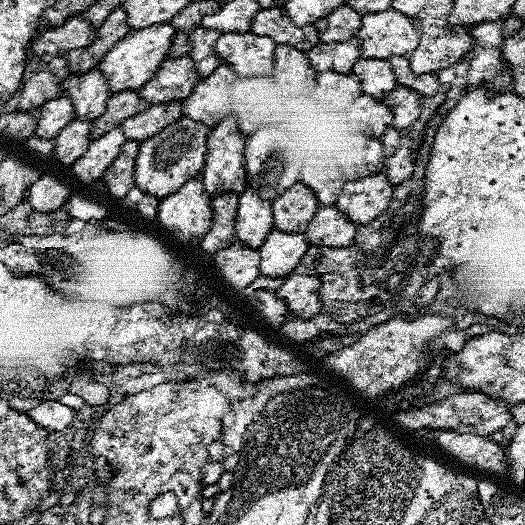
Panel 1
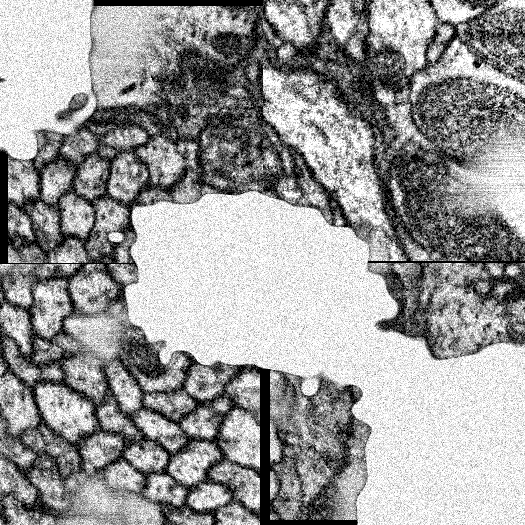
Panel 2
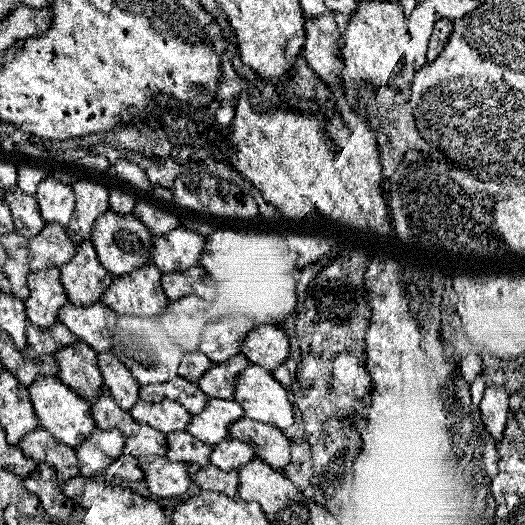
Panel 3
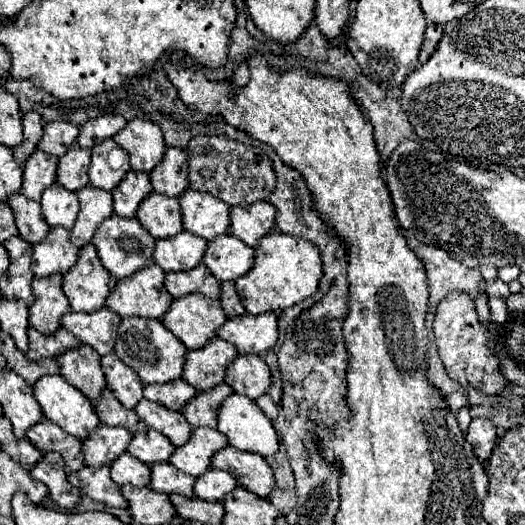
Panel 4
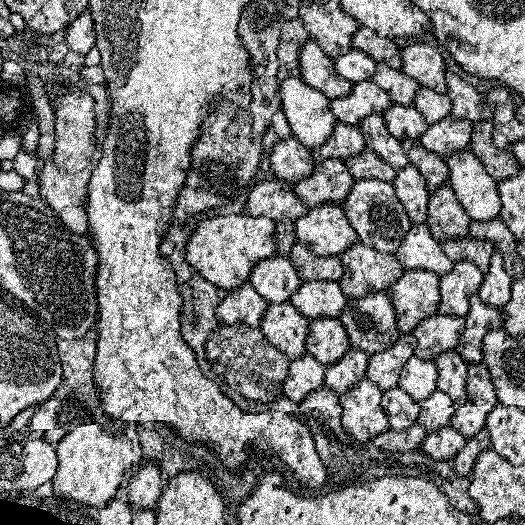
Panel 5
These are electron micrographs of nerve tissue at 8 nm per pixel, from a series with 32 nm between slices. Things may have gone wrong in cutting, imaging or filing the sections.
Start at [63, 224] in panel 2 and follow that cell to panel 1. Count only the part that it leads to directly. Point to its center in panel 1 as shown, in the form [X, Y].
[337, 92]

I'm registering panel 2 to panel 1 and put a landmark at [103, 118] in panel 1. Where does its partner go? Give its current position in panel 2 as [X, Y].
[125, 432]

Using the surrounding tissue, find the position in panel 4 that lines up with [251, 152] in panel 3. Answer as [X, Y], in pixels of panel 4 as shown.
[267, 114]

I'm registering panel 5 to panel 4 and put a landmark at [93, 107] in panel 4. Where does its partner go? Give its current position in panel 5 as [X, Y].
[400, 461]

